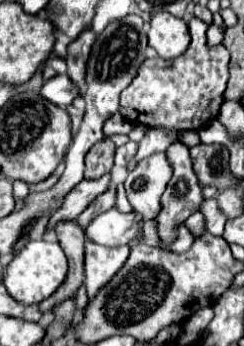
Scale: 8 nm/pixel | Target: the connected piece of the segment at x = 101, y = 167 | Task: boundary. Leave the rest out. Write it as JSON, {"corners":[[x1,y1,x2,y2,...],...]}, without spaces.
{"corners":[[104,139,100,143,96,143,88,155,86,155,86,179,96,179,102,177,104,173,108,173,114,165,114,153,116,153,116,145,110,139]]}

